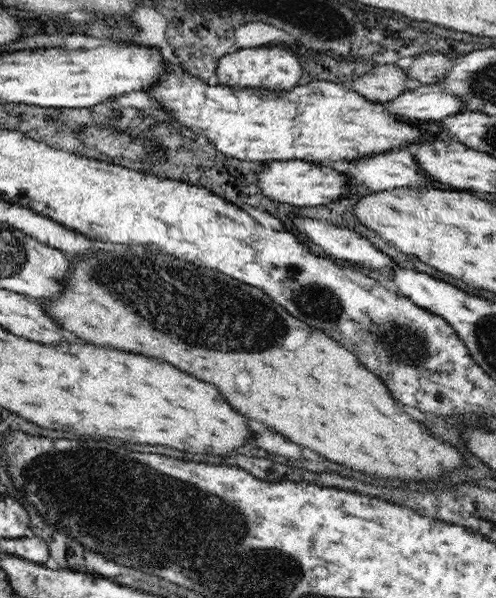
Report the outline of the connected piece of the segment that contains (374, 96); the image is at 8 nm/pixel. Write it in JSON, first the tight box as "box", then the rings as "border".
{"box":[344,62,409,104],"border":[[[393,62],[371,66],[364,75],[356,76],[344,84],[348,89],[358,91],[362,97],[383,104],[408,90],[405,82],[409,78],[408,73]]]}

